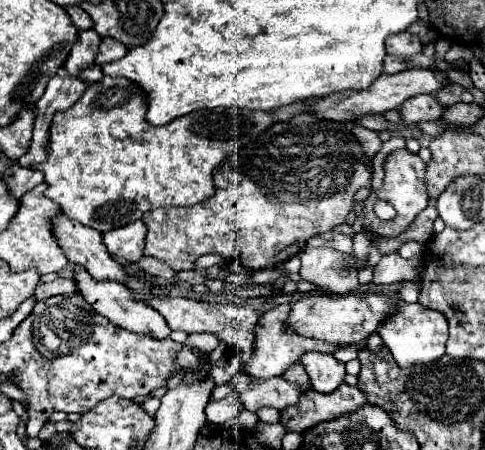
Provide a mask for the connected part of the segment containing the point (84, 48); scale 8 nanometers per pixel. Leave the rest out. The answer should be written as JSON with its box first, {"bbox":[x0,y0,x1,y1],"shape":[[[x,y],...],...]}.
{"bbox":[63,28,99,74],"shape":[[[93,28],[89,30],[79,30],[77,32],[77,42],[71,48],[71,54],[67,58],[67,62],[63,64],[71,74],[79,74],[83,68],[93,66],[95,62],[95,54],[99,48],[99,34],[95,34]]]}

